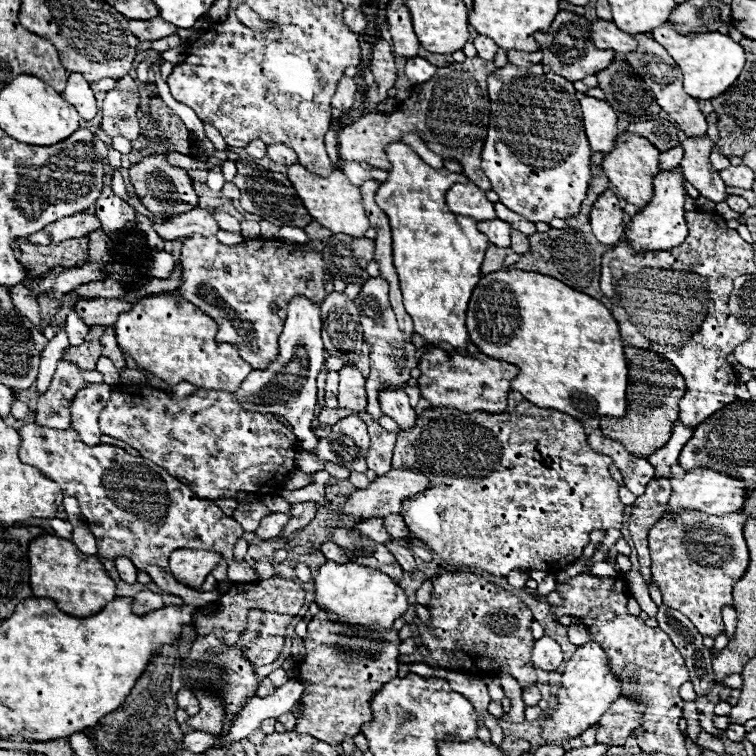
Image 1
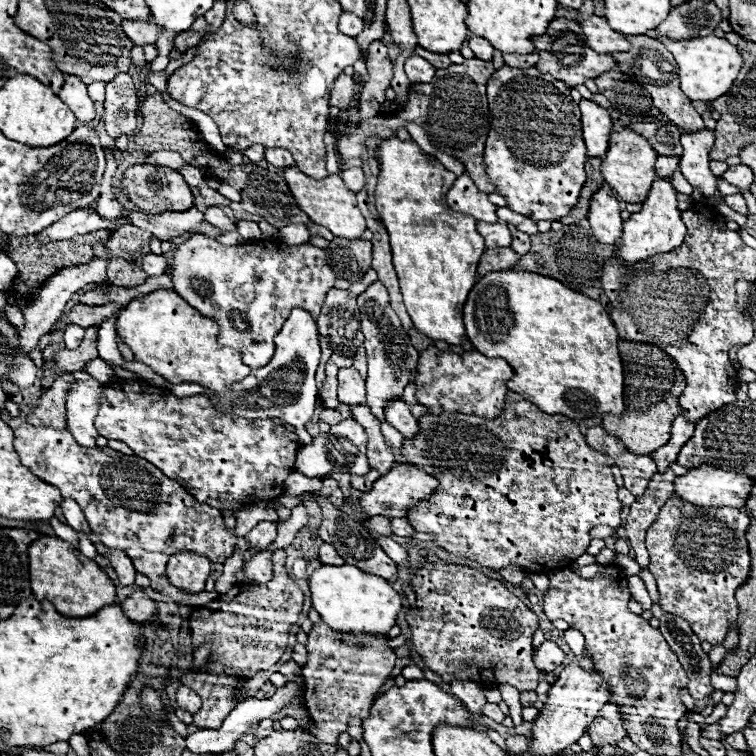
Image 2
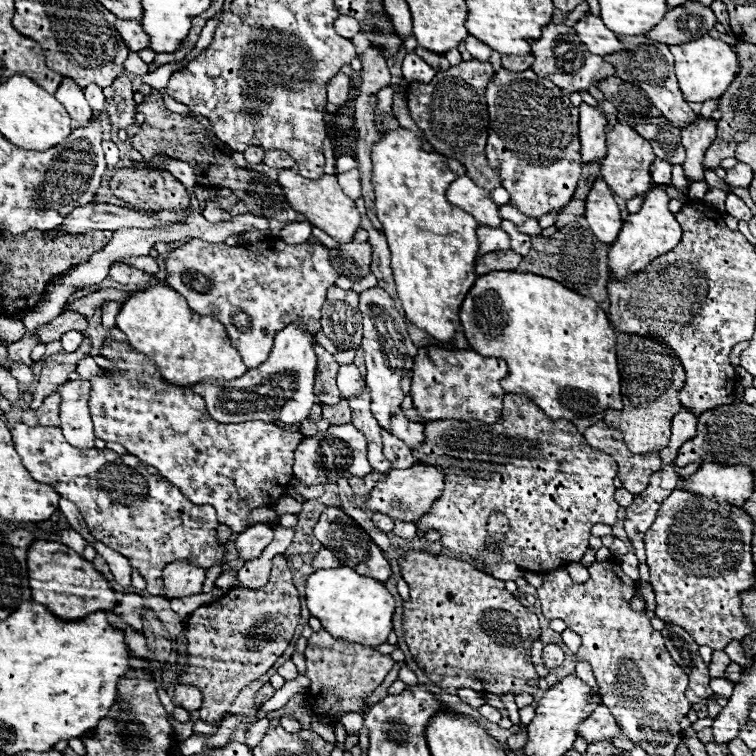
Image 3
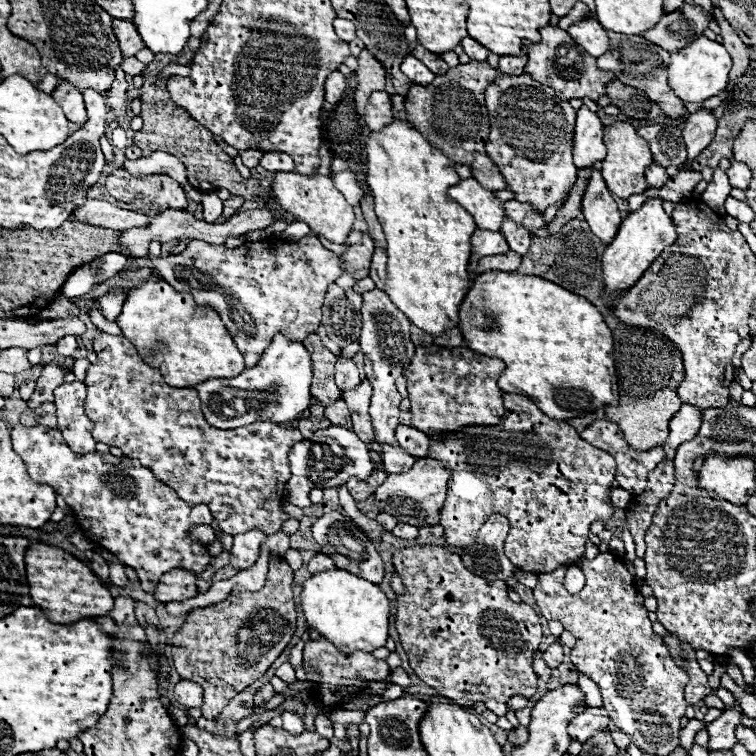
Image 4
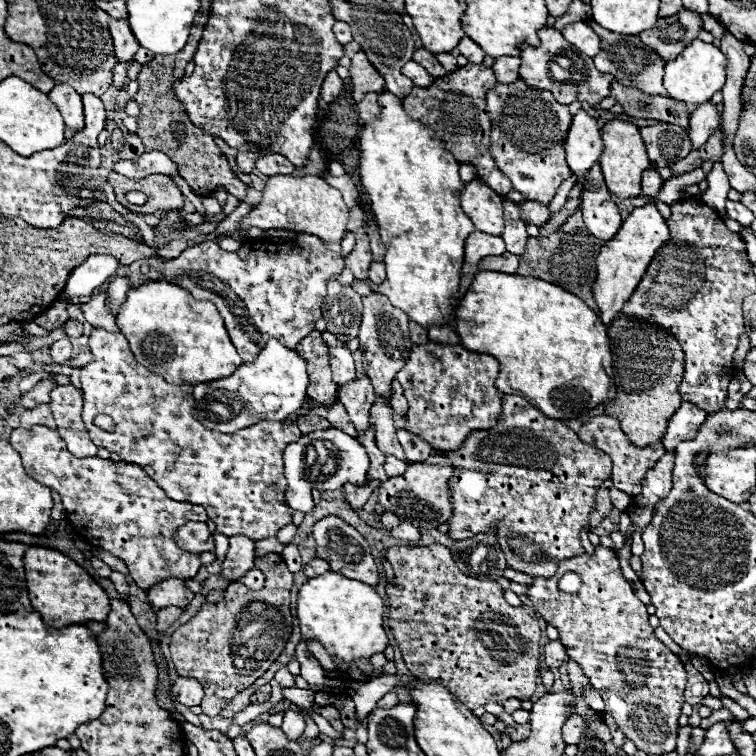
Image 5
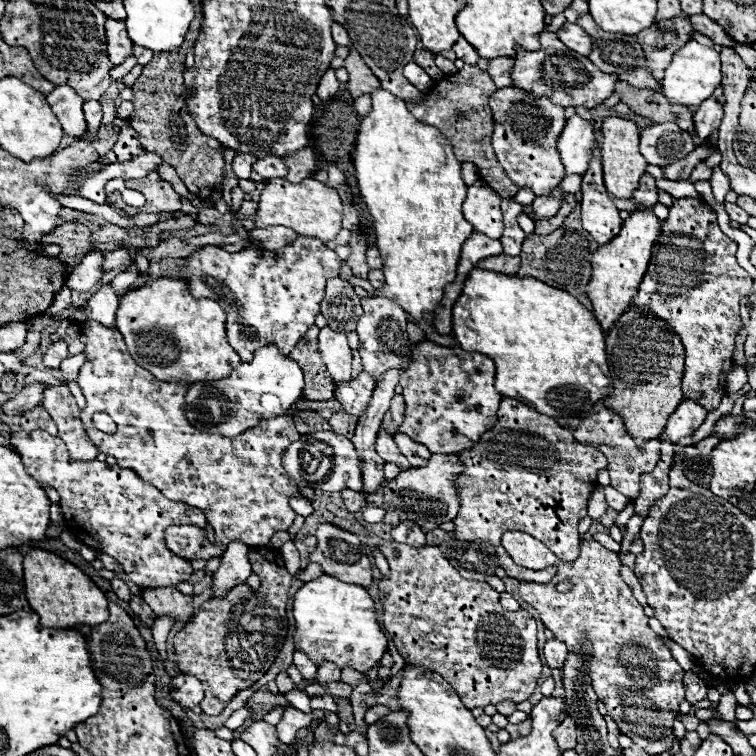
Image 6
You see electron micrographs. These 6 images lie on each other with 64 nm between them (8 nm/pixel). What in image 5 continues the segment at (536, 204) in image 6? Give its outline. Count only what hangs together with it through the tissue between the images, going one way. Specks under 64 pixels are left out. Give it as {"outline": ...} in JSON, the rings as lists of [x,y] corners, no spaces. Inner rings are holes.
{"outline":[[[522,202],[518,204],[520,208],[520,220],[524,224],[532,224],[532,226],[544,226],[544,222],[548,220],[548,208],[538,204],[538,202]]]}

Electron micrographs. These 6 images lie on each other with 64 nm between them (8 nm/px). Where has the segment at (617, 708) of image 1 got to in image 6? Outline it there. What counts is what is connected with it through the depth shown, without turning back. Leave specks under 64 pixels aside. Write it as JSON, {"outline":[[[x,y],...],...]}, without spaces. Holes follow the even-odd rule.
{"outline":[[[564,718],[562,724],[556,728],[554,738],[558,742],[560,750],[568,750],[568,748],[576,748],[576,720],[574,718]]]}

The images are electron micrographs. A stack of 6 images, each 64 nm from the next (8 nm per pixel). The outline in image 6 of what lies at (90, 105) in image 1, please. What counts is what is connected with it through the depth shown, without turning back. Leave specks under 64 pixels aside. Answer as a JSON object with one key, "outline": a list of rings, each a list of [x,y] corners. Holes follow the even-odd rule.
{"outline":[[[56,86],[46,98],[52,112],[58,116],[64,134],[82,136],[86,132],[86,120],[82,114],[84,100],[70,86]]]}

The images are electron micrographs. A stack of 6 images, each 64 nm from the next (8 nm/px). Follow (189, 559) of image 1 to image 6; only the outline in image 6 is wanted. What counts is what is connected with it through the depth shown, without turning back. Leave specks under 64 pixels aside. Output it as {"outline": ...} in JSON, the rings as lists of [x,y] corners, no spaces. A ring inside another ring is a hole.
{"outline":[[[174,586],[146,588],[142,592],[142,598],[154,610],[156,616],[170,614],[176,620],[188,620],[192,616],[192,596],[178,592]]]}

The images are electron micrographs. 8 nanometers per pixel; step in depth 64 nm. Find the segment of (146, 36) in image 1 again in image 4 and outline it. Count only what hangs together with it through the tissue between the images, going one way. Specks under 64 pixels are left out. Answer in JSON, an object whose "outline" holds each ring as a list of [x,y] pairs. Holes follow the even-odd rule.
{"outline":[[[114,20],[112,22],[114,26],[114,34],[118,36],[120,40],[120,48],[122,48],[122,54],[128,58],[128,56],[134,56],[138,50],[142,50],[142,36],[138,34],[136,26],[130,22],[130,20]]]}

